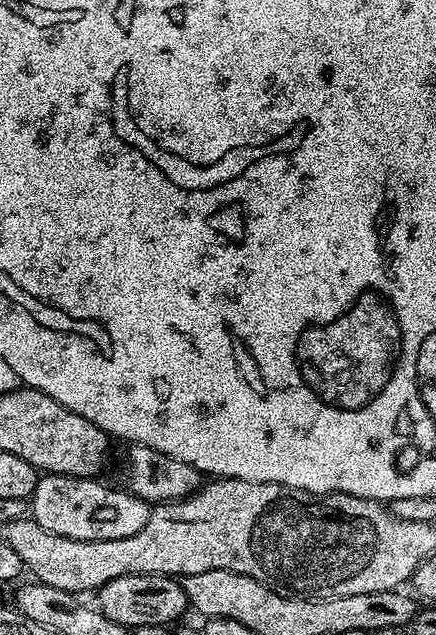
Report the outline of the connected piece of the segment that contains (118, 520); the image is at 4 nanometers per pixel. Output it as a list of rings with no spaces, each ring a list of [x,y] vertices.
[[[44,474],[30,499],[30,517],[46,532],[74,540],[122,540],[142,532],[150,513],[149,503],[123,488],[103,486],[96,478],[72,478],[69,474]]]

